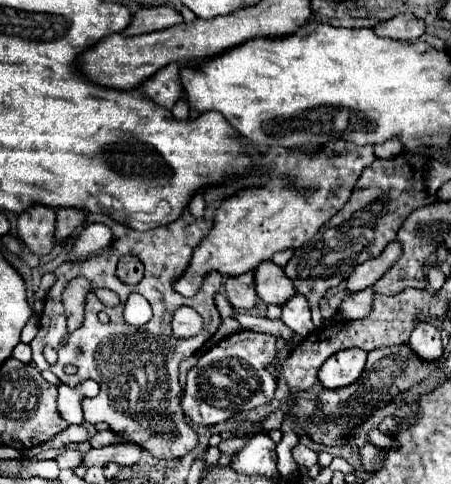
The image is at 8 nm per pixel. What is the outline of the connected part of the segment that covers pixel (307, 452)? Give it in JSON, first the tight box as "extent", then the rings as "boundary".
{"extent":[292,444,317,467],"boundary":[[[301,444],[293,448],[292,455],[297,465],[303,465],[303,467],[313,467],[317,463],[317,453]]]}

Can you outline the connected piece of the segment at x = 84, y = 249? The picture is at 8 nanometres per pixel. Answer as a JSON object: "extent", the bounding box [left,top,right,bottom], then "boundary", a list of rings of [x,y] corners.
{"extent":[71,223,111,261],"boundary":[[[93,223],[93,225],[85,227],[81,237],[75,241],[75,245],[71,249],[71,261],[81,261],[91,253],[101,251],[103,247],[109,247],[109,243],[111,243],[109,227],[105,227],[101,223]]]}

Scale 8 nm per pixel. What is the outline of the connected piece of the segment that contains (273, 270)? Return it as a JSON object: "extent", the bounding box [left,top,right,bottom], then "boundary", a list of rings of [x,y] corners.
{"extent":[255,261,297,305],"boundary":[[[273,261],[261,263],[261,267],[255,273],[257,283],[257,295],[267,305],[285,305],[297,291],[289,277],[285,277],[283,269],[277,267]]]}

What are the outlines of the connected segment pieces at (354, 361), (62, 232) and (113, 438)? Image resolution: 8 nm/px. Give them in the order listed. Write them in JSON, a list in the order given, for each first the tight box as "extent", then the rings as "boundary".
[{"extent":[319,349,367,389],"boundary":[[[349,349],[349,351],[339,351],[333,355],[333,359],[327,359],[321,369],[319,369],[319,383],[327,389],[337,389],[351,385],[363,371],[367,361],[365,351]]]},{"extent":[55,209,85,245],"boundary":[[[57,209],[57,231],[55,231],[55,241],[61,245],[71,237],[75,227],[79,227],[85,219],[85,211],[81,209]]]},{"extent":[89,431,119,447],"boundary":[[[101,431],[101,433],[95,433],[89,439],[89,443],[91,443],[91,447],[107,447],[111,443],[117,443],[117,439],[119,439],[119,435],[115,435],[113,431]]]}]

